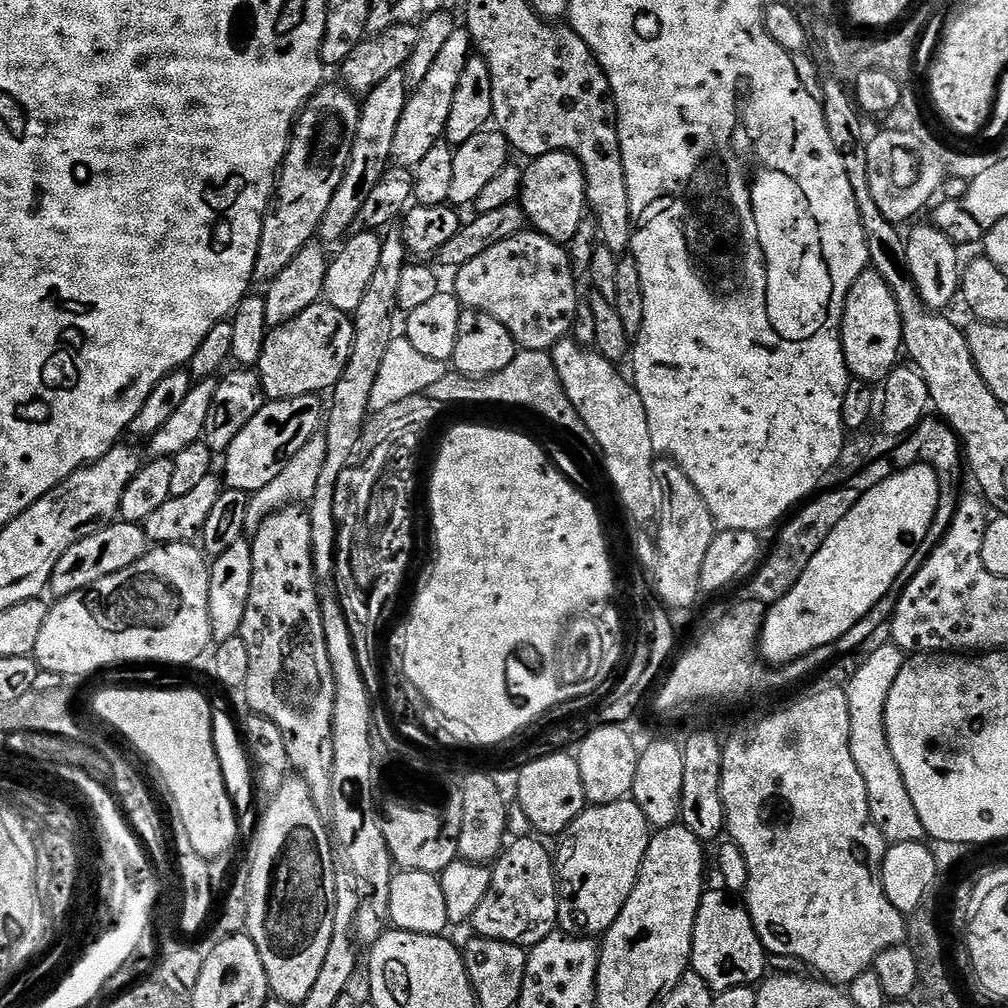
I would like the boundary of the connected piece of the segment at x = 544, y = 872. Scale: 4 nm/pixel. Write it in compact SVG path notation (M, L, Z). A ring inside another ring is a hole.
M524 836L521 840L516 840L512 845L505 847L501 851L498 859L495 861L494 867L492 868L492 884L488 888L488 893L482 898L482 902L476 906L474 914L470 918L470 924L476 927L475 935L477 937L483 938L485 940L501 940L507 944L518 944L521 948L528 950L531 949L538 942L542 942L546 937L549 936L551 932L557 931L558 921L556 915L558 914L558 906L560 905L560 898L558 895L558 868L554 863L554 856L548 853L548 848L543 839L535 838L536 840L531 840L530 837Z

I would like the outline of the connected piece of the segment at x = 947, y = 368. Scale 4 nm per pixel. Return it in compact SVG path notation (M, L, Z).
M888 282L888 285L892 293L895 294L899 316L902 318L903 349L907 356L909 354L912 360L910 362L925 380L930 392L930 400L936 408L936 414L951 425L961 445L966 447L969 452L1003 451L1004 449L997 447L996 444L1004 444L1002 442L1002 436L1004 436L1002 434L1002 420L1006 420L1006 418L1004 418L1002 410L1005 405L990 391L979 375L976 363L973 362L973 356L970 354L965 331L962 328L956 327L952 321L942 317L944 315L930 311L922 301L916 302L918 308L914 312L904 312L902 306L906 302L906 294L902 294L902 290L896 286L896 282Z

